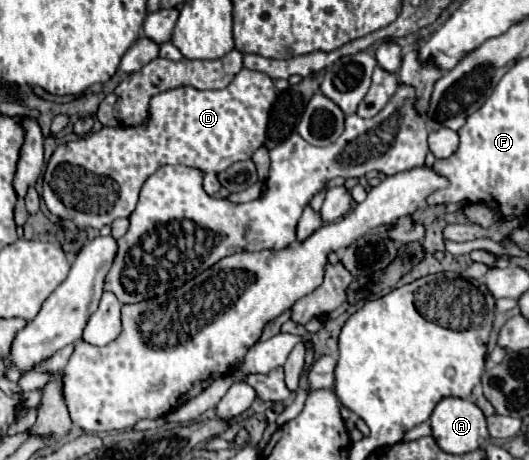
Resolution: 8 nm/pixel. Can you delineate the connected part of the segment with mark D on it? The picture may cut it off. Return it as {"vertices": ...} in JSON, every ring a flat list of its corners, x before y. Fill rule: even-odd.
{"vertices":[[243,68,233,82,223,90,195,90,193,86,179,86,175,90,165,90,163,94,151,96,149,102,149,118,141,126,125,126,125,128,109,128,81,136,77,140,59,144,51,154,45,174,43,174,43,200,51,214,63,220,75,222,79,228,101,228,111,224,115,218,127,218,137,204,139,190,143,182,165,164,185,164,191,168,203,170,203,188,209,196,215,196,221,188,217,174,227,170,233,162,247,160,253,156,257,148,263,146,267,134,269,110,275,100,273,80,257,70],[59,166,59,198,51,188,51,180]]}

